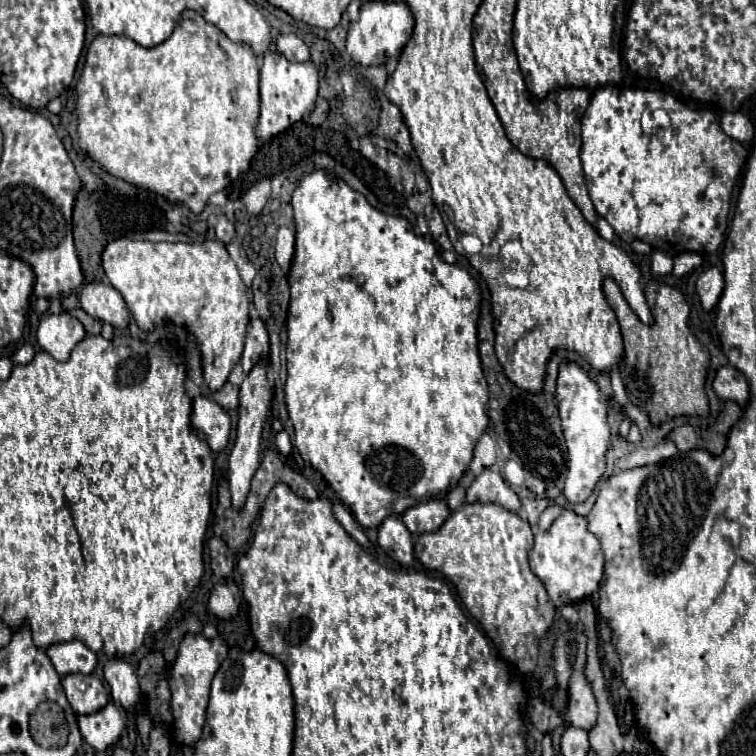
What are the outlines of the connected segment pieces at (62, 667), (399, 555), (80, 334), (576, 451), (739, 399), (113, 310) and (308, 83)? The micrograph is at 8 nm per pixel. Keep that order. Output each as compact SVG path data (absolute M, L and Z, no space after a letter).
M80 640L52 644L50 648L46 648L46 654L60 676L72 672L90 674L96 668L96 654Z
M388 516L378 526L378 544L392 560L396 560L404 566L408 566L414 558L412 536L398 516Z
M68 312L50 314L38 326L38 344L58 362L66 362L74 346L86 336L84 326Z
M564 364L560 368L556 394L562 430L568 446L568 476L564 496L570 504L582 504L588 500L590 492L594 490L594 484L606 470L606 450L610 444L610 430L606 422L608 400L578 364Z
M724 366L718 370L714 378L714 390L722 400L732 400L742 408L750 400L750 388L746 384L746 376L738 372L738 368L734 366Z
M90 282L80 292L80 308L92 318L104 320L114 328L126 328L130 312L118 290L106 282Z
M266 50L264 62L260 68L260 102L262 112L256 126L256 136L264 142L288 126L298 122L304 114L314 110L314 102L318 96L318 68L312 60L308 62L290 62L278 50Z

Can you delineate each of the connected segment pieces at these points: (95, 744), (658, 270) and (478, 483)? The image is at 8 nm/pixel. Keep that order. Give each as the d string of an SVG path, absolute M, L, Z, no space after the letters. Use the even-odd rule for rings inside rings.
M110 700L104 708L88 716L76 716L82 738L94 750L106 750L116 744L124 730L124 712L122 706Z
M654 250L650 254L650 268L652 268L654 274L660 274L660 276L670 274L672 272L672 258L668 254L664 254L664 252Z
M484 468L472 482L472 486L466 492L466 502L494 502L500 504L512 512L518 512L520 500L512 492L512 488L504 482L504 478L498 472L492 472L490 468Z

